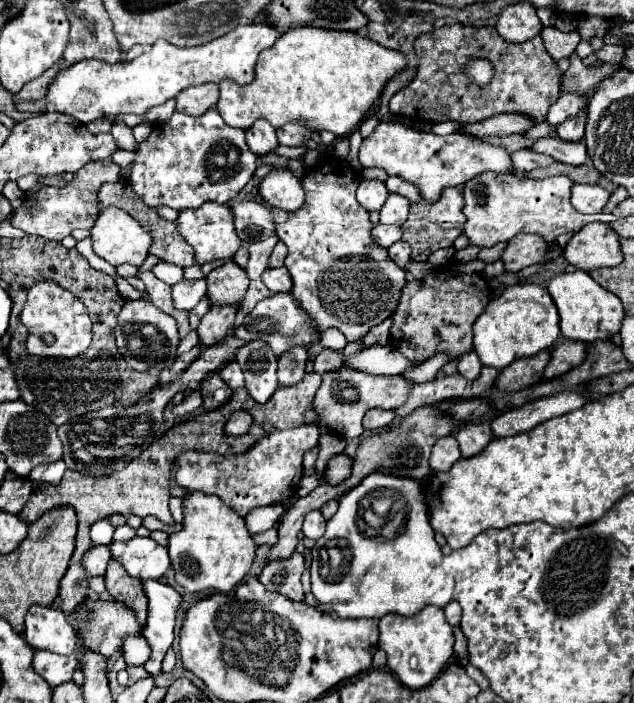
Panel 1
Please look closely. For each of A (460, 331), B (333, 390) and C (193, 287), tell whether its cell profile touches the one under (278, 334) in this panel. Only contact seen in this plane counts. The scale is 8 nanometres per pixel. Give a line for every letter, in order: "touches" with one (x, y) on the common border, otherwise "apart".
A: apart
B: apart
C: apart

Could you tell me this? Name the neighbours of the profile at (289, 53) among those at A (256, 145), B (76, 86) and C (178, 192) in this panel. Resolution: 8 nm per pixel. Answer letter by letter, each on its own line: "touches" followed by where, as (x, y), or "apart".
A: touches (262, 118)
B: touches (254, 65)
C: touches (227, 122)

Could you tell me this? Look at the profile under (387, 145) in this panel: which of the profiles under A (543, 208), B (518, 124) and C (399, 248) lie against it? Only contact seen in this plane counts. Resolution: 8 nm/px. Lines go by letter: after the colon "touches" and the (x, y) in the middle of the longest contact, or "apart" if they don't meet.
A: touches (483, 172)
B: touches (465, 133)
C: apart

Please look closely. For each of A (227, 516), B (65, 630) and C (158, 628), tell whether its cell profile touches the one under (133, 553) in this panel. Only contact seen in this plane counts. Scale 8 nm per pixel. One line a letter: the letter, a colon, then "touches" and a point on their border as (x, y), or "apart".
A: touches (169, 556)
B: apart
C: touches (152, 579)

